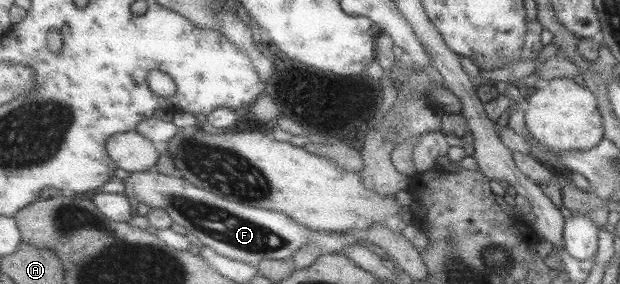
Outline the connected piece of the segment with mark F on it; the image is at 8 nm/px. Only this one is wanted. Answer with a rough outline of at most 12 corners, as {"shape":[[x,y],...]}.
{"shape":[[157,171],[127,198],[163,209],[217,255],[258,265],[303,245],[361,245]]}

